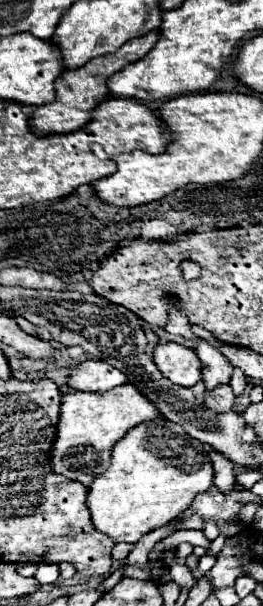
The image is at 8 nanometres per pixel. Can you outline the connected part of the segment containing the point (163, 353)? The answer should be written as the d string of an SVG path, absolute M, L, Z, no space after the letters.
M158 343L152 359L160 373L180 387L192 387L200 381L200 359L198 355L178 343Z

